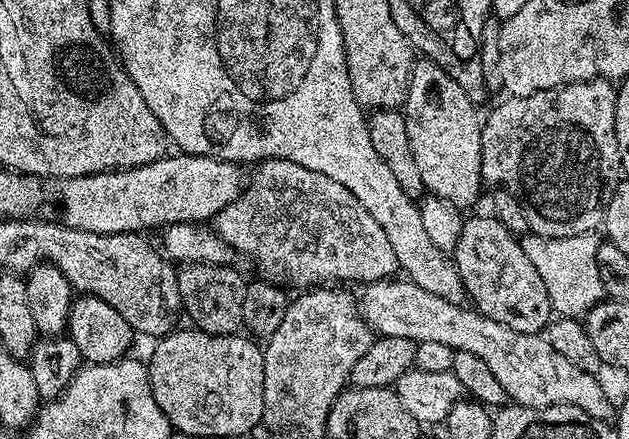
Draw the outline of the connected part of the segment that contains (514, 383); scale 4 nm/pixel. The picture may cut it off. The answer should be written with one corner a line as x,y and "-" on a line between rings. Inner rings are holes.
406,278
374,280
372,284
362,285
361,291
363,291
363,300
361,296
363,320
372,332
380,337
405,338
414,341
415,344
442,342
444,346
449,346
452,352
465,351
473,354
474,357
481,358
486,366
489,366
494,377
504,387
506,395
514,403
526,408
548,408
558,404
568,404
585,410
585,414
589,414
594,420
610,421
612,419
613,404
611,408
606,394
603,393
604,385
594,375
573,366
542,335
533,332
514,332
509,326
505,326
501,322
493,322
493,318
488,316
482,316
478,310
445,302
445,298
437,298
437,294
429,294
429,290
421,290
421,286
417,286

